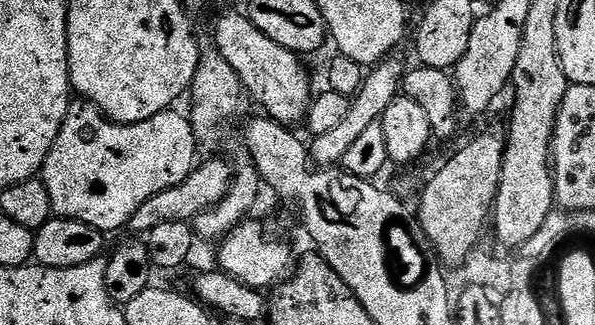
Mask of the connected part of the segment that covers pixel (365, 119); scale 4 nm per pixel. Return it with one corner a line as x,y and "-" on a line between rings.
395,57
382,58
366,71
361,88
351,98
349,113
345,116
345,120
341,120
341,124
336,124
331,131
321,132
310,139
312,142
309,142
309,153
312,163
323,168
338,167
345,152
349,152
350,146
369,129
369,124
382,119
385,108
393,104
393,100
399,97
403,89
405,65
403,66
401,59

